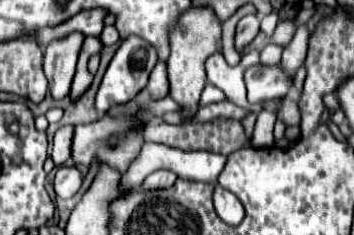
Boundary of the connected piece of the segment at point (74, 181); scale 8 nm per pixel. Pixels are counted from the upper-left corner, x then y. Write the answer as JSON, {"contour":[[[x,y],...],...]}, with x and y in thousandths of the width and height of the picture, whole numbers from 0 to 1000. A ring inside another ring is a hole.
{"contour":[[[172,702],[161,719],[161,745],[155,745],[155,821],[161,821],[161,838],[172,838],[172,847],[206,838],[223,813],[229,770],[234,770],[234,745],[212,711]]]}

